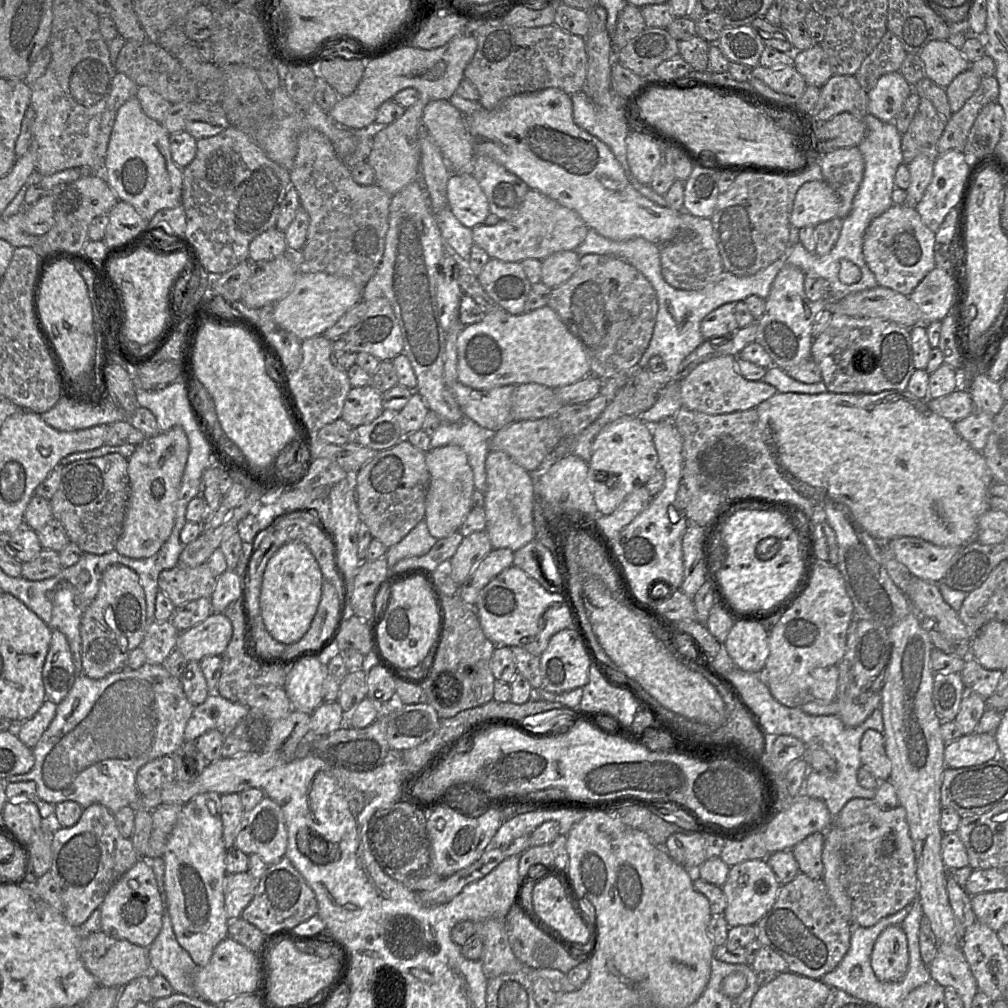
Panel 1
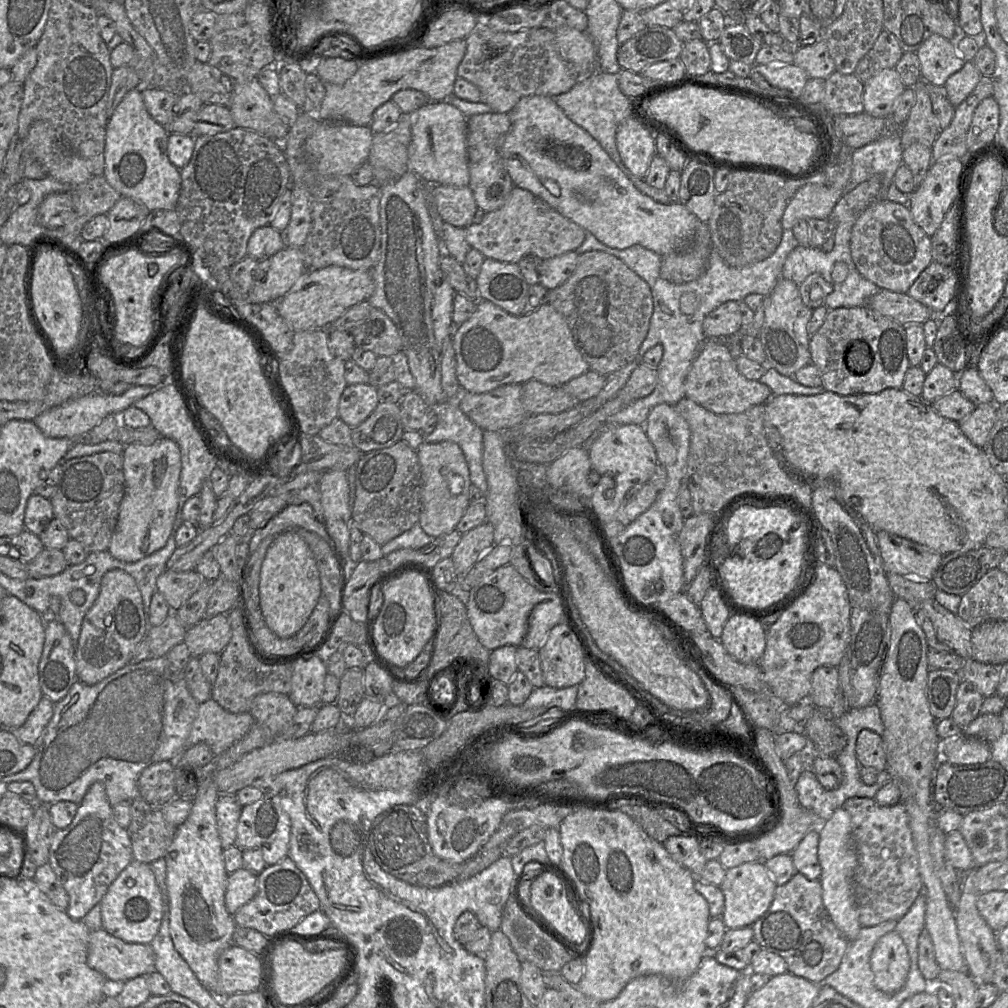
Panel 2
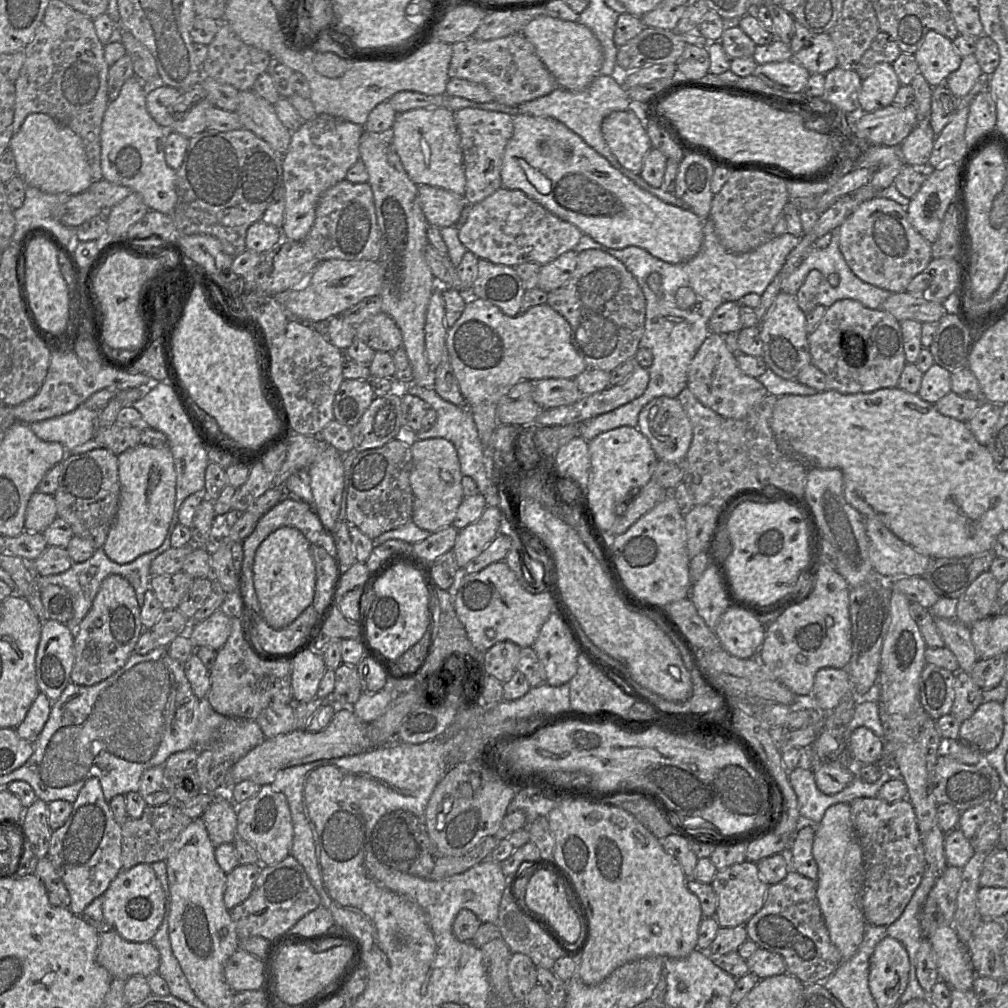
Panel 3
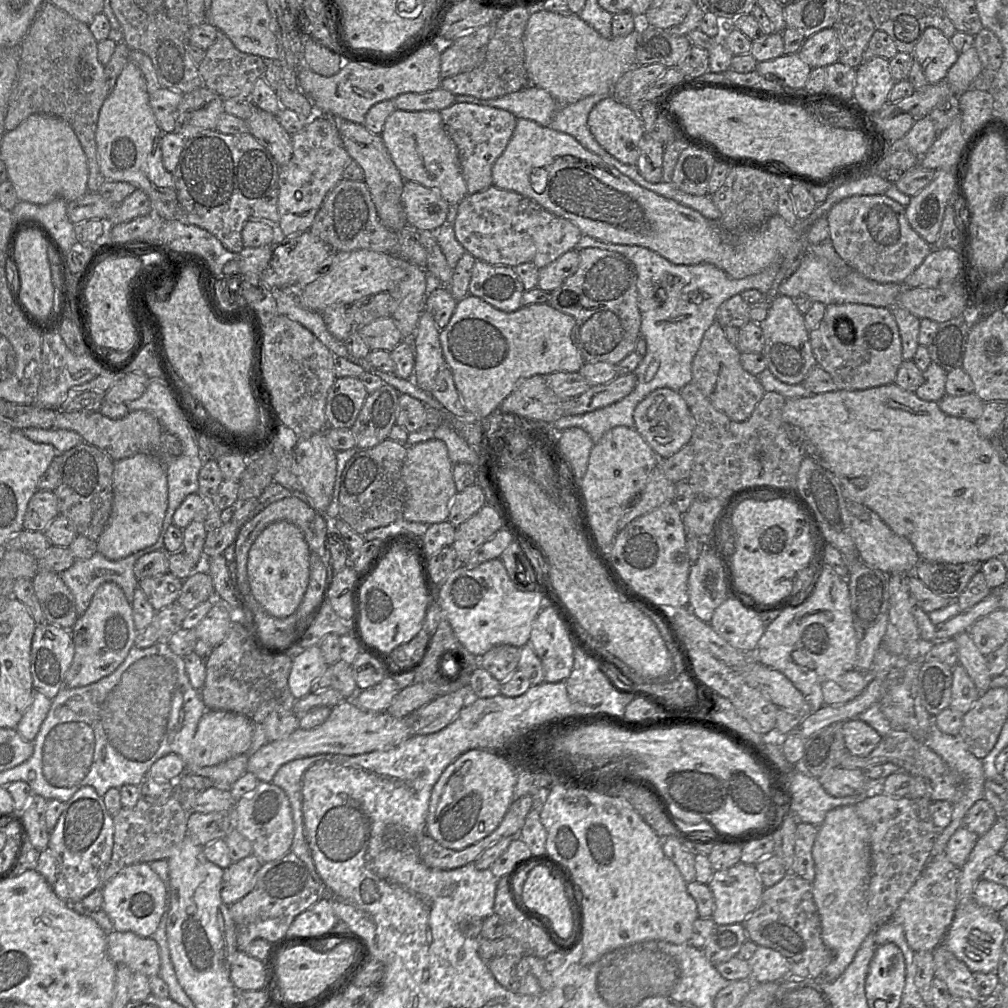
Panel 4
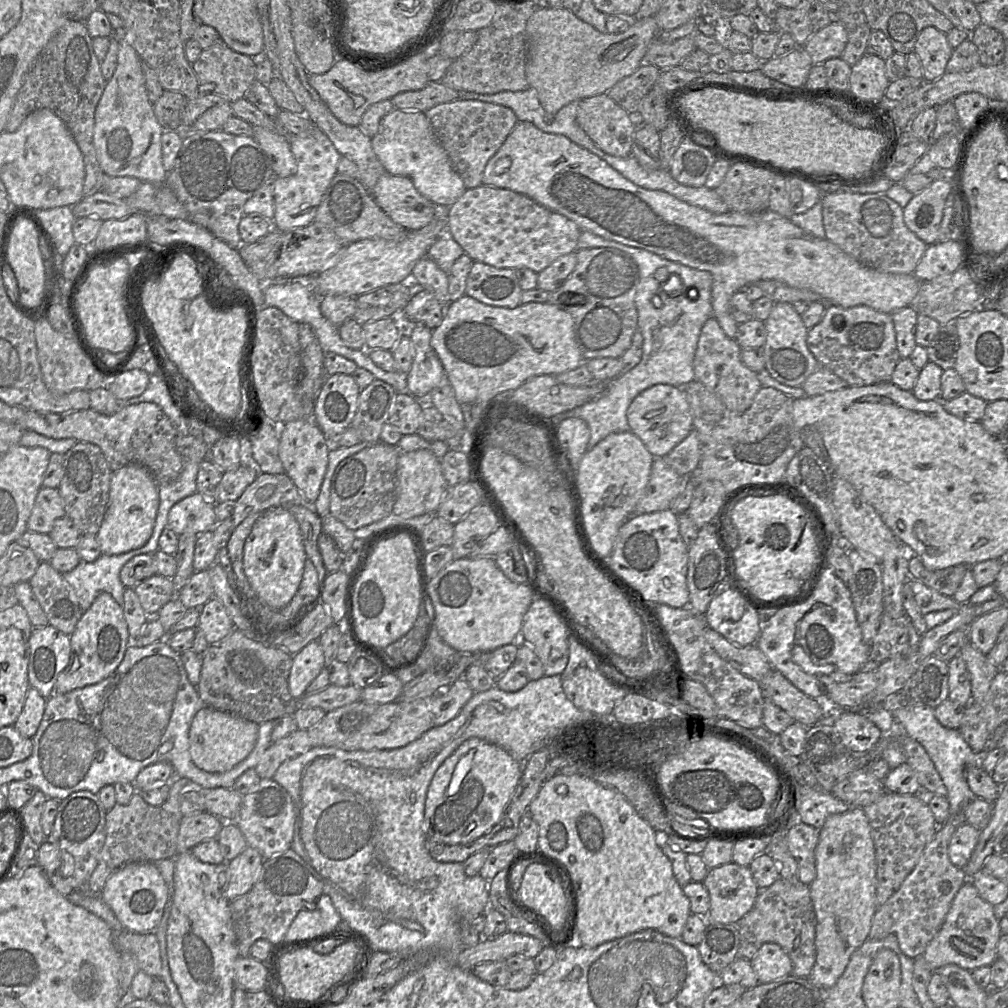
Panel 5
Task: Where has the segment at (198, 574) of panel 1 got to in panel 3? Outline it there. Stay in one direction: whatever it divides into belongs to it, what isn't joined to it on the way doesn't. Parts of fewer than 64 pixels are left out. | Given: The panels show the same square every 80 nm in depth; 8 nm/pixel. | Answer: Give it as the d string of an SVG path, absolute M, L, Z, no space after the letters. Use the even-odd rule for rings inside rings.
M182 571L172 575L152 576L150 589L164 610L173 610L178 608L194 580L189 574Z

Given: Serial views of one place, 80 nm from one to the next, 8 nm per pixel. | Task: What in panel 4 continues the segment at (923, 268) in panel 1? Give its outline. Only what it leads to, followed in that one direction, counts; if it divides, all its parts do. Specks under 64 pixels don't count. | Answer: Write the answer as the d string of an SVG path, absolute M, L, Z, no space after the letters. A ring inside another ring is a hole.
M885 194L845 198L833 205L826 217L837 254L851 268L878 283L903 284L931 252L932 246L910 226L905 207Z

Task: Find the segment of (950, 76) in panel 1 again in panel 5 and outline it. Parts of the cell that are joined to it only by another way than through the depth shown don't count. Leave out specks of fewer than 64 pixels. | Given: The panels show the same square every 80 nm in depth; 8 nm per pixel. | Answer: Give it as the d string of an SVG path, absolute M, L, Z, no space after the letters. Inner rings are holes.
M935 27L924 28L915 43L914 52L923 68L923 80L934 81L946 72L953 48L946 34Z

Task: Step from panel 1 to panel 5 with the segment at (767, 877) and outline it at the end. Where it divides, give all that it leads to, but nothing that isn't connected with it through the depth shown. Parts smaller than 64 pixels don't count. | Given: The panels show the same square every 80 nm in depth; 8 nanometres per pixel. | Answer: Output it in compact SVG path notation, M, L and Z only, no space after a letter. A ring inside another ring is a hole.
M730 862L709 869L702 881L710 897L706 920L710 923L737 923L754 906L760 892L747 866Z

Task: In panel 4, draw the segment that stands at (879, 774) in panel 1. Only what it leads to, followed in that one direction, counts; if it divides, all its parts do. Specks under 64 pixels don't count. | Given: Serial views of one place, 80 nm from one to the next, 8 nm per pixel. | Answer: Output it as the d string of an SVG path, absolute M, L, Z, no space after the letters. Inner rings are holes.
M854 718L843 723L842 733L847 751L859 757L869 755L882 739L875 729Z

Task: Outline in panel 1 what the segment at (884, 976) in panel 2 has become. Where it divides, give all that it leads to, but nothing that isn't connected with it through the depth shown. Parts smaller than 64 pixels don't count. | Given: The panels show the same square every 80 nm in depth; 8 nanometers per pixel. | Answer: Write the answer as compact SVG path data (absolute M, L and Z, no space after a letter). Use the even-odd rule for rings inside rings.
M900 925L884 929L874 944L871 954L871 967L881 982L900 981L909 965L907 936Z

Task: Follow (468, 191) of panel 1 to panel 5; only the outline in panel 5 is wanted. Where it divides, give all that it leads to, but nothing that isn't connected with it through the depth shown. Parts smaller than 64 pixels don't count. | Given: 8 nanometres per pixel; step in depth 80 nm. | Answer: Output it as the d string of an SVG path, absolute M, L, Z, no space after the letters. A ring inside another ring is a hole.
M385 173L371 190L377 205L408 231L418 230L435 218L435 205L425 198L408 177Z

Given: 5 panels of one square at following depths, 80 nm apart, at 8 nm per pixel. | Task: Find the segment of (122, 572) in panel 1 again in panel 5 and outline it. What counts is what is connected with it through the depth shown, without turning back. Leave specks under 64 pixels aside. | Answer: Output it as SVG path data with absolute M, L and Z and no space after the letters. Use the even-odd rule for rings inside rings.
M102 592L95 598L92 605L79 619L73 633L69 636L71 645L70 661L67 667L58 676L54 693L68 693L75 689L81 689L87 685L97 684L104 680L119 666L127 647L131 645L132 641L124 618L123 607L119 605L108 592Z

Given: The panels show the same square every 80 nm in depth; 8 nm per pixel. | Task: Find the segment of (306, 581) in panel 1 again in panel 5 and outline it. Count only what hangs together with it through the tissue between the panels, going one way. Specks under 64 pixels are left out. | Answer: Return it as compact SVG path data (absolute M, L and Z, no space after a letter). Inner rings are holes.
M287 507L262 512L245 540L243 569L250 586L266 606L281 610L291 602L301 584L306 559L299 523Z

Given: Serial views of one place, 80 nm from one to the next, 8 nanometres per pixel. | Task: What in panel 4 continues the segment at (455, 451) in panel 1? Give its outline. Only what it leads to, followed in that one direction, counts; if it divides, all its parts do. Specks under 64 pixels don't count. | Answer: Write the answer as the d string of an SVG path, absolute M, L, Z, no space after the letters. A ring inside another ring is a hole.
M431 439L408 446L402 474L405 483L405 510L403 518L412 522L435 524L448 520L450 507L458 493L453 479L453 462L446 444Z

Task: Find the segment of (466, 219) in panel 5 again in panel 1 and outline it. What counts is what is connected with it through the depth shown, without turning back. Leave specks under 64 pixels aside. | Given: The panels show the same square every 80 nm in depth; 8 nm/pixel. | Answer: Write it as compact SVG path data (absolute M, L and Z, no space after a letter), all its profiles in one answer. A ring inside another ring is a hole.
M529 189L518 212L497 224L479 225L472 229L474 245L483 249L490 259L518 262L525 259L544 260L561 251L574 251L585 240L589 228L575 211L557 201Z

